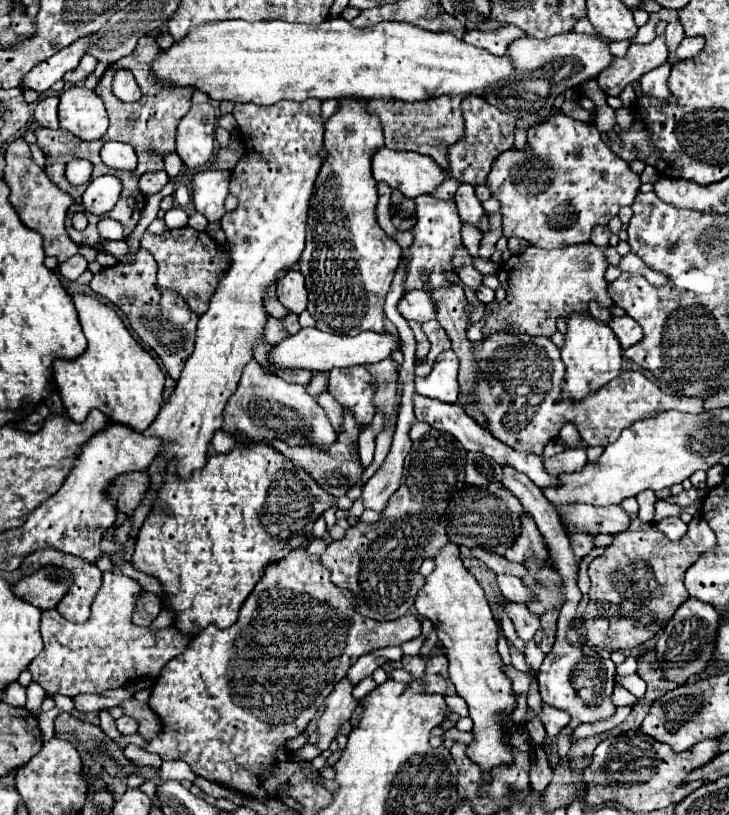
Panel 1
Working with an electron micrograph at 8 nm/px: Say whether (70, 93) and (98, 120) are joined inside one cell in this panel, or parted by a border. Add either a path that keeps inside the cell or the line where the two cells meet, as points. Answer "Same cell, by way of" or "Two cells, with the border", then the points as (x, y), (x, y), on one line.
Same cell, by way of (74, 115)

